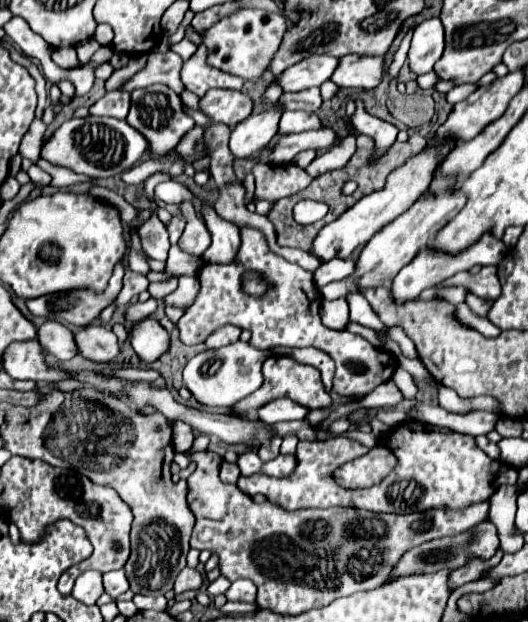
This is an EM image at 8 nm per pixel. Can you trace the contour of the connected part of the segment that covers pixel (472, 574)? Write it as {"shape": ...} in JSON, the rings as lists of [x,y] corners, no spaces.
{"shape":[[[498,548],[490,561],[482,561],[482,559],[472,558],[463,567],[457,569],[450,575],[450,587],[460,587],[464,583],[478,581],[485,573],[487,573],[492,565],[496,565],[503,557],[501,548]]]}

